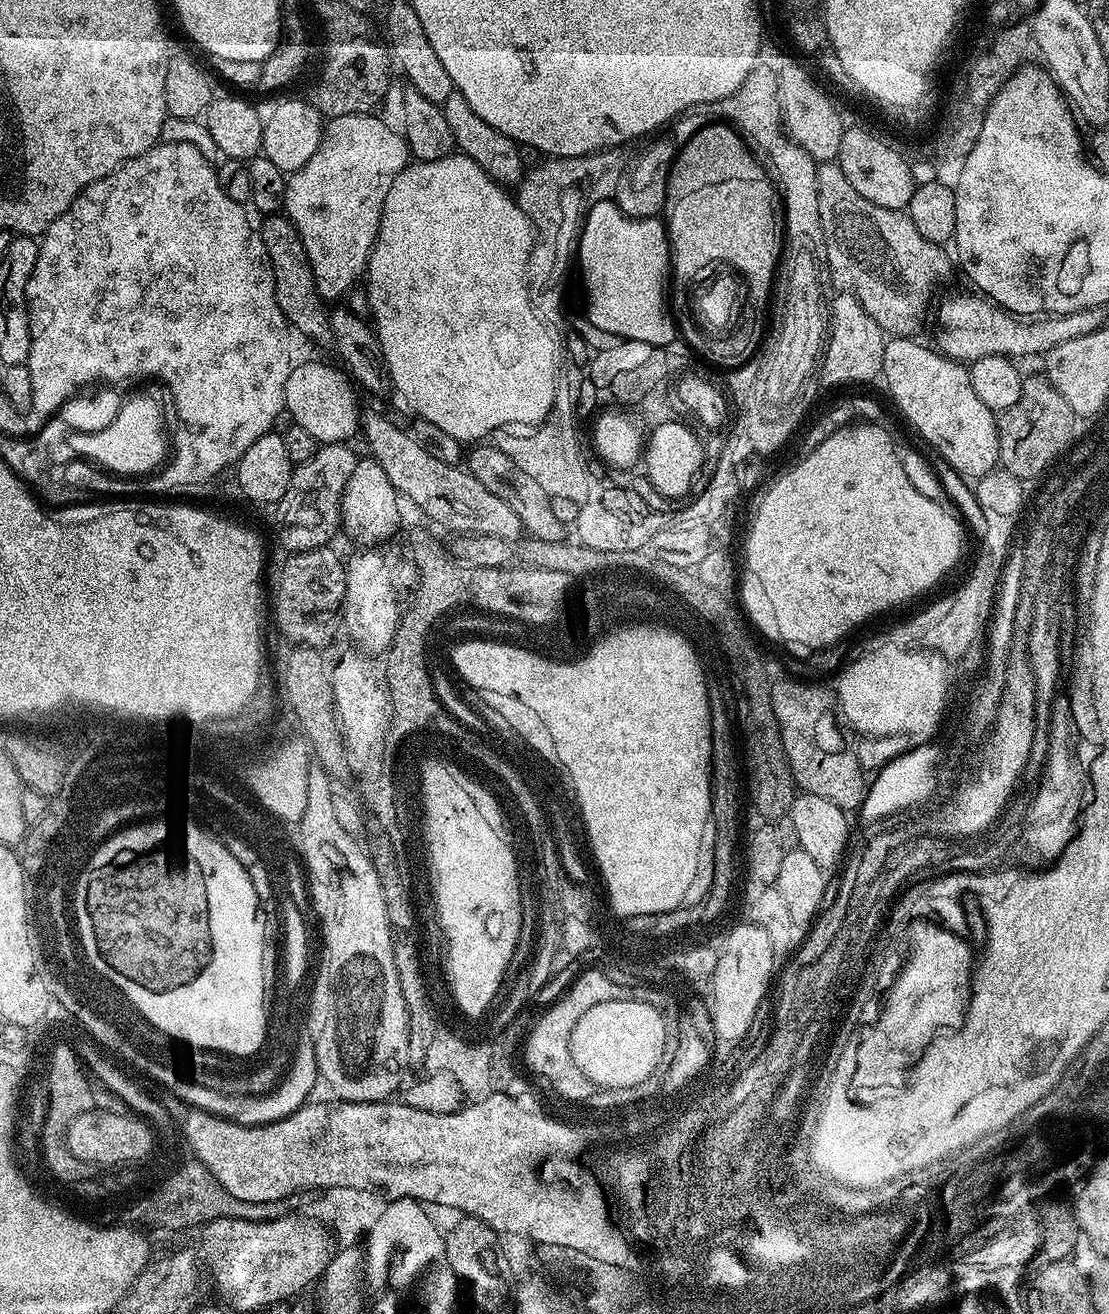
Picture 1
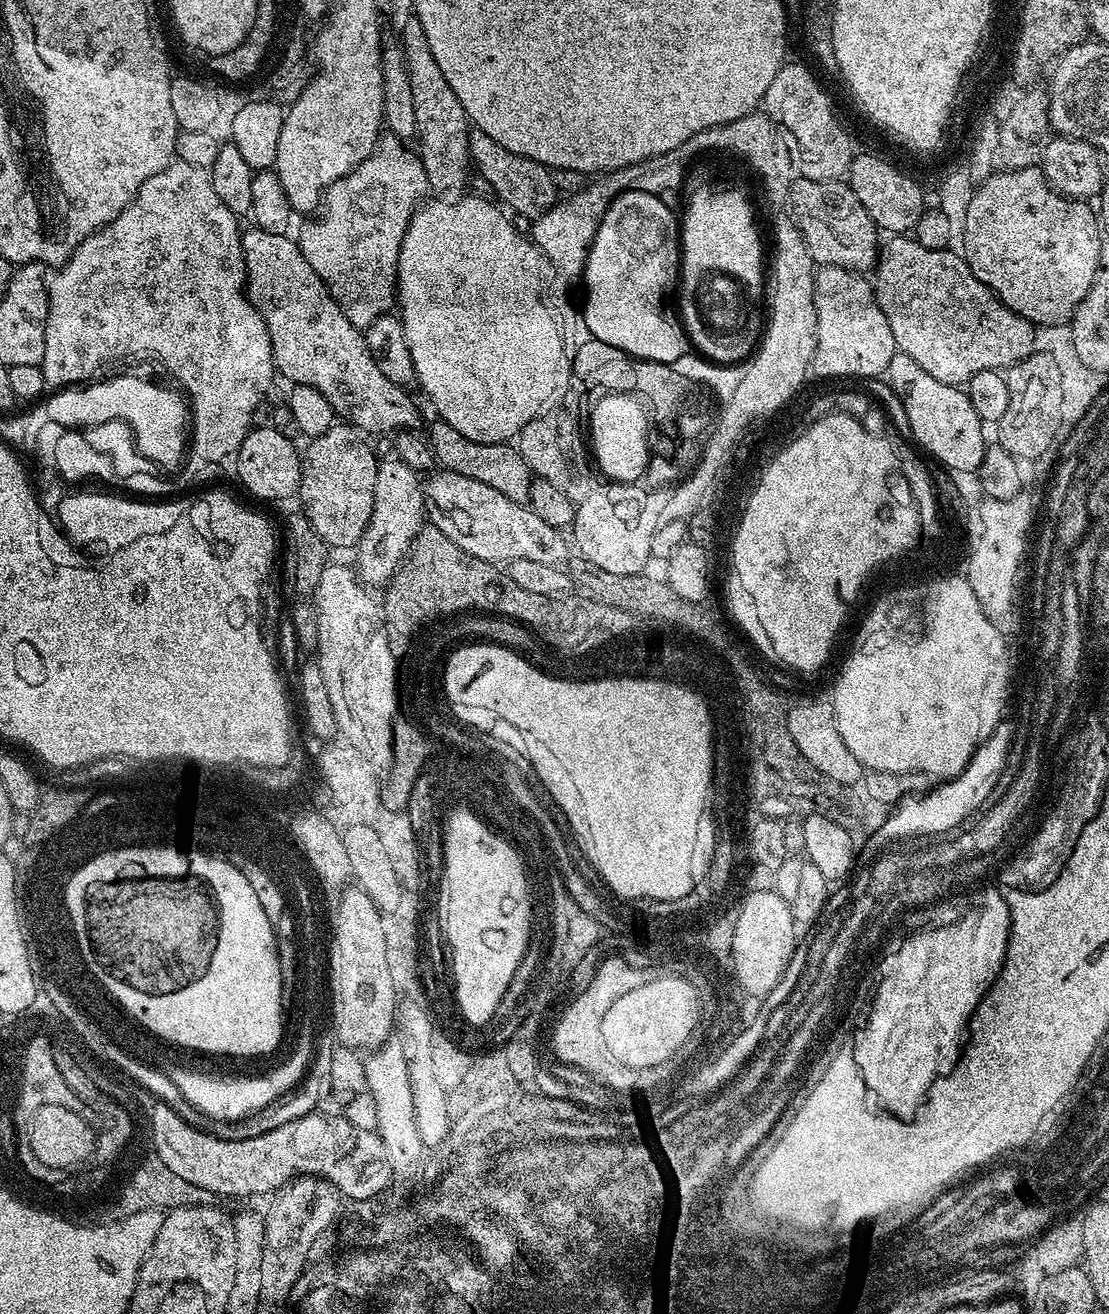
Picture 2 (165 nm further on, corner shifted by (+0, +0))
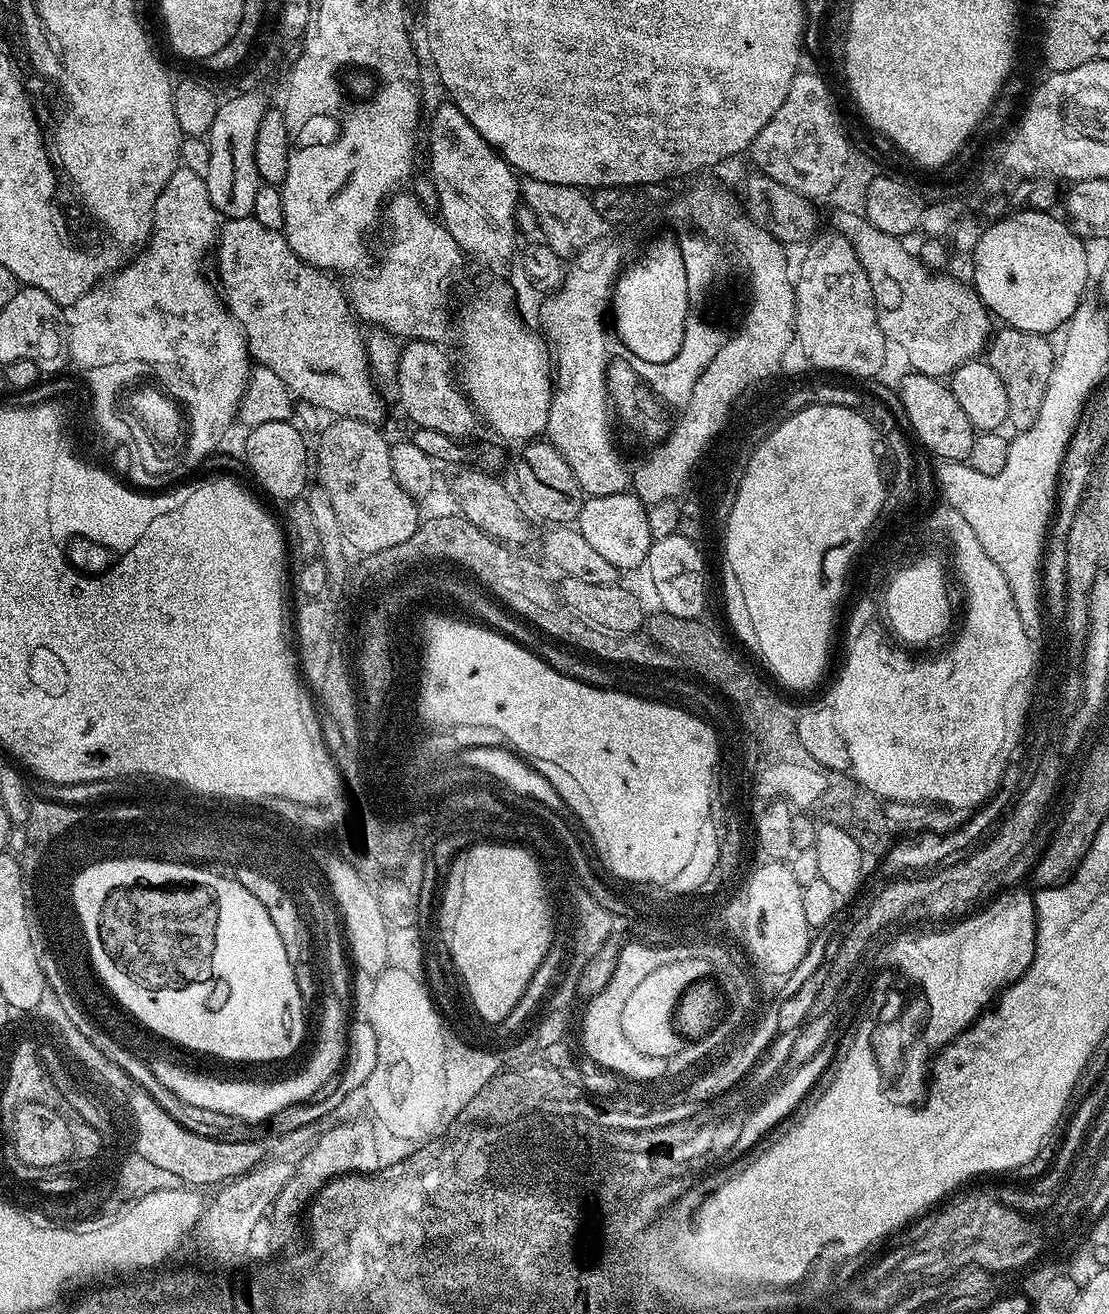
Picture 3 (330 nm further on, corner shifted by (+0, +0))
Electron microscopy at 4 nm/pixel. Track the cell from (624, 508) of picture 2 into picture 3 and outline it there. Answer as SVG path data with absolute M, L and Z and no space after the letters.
M624 491L605 496L588 496L585 499L580 518L578 531L606 562L621 570L636 568L645 563L648 551L652 545L650 522L646 505L631 491Z

